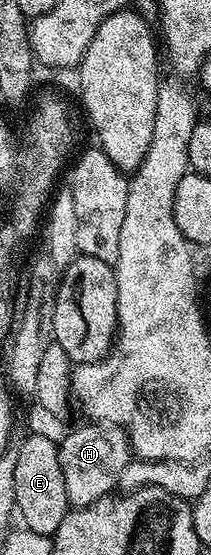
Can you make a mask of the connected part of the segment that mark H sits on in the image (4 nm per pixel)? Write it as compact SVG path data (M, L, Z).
M88 422L85 428L66 433L59 446L62 478L66 478L66 494L72 508L85 508L109 495L119 485L122 470L126 470L134 456L124 429L95 422Z

